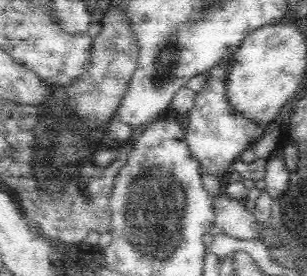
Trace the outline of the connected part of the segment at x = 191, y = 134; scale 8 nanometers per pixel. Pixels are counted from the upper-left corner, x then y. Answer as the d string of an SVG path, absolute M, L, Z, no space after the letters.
M228 61L220 62L206 72L209 77L205 87L195 95L194 106L190 111L189 118L185 122L185 141L187 147L191 150L193 157L197 158L200 168L205 169L208 174L214 175L220 179L224 175L232 172L233 163L240 159L241 153L247 148L251 148L252 144L257 142L263 135L263 125L255 123L242 115L239 115L230 105L226 96L226 75L229 71Z

